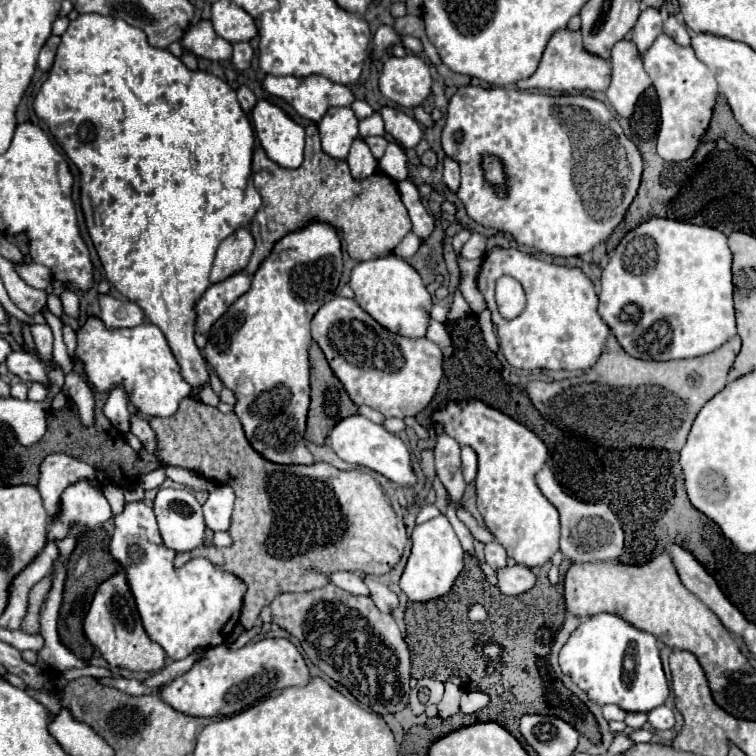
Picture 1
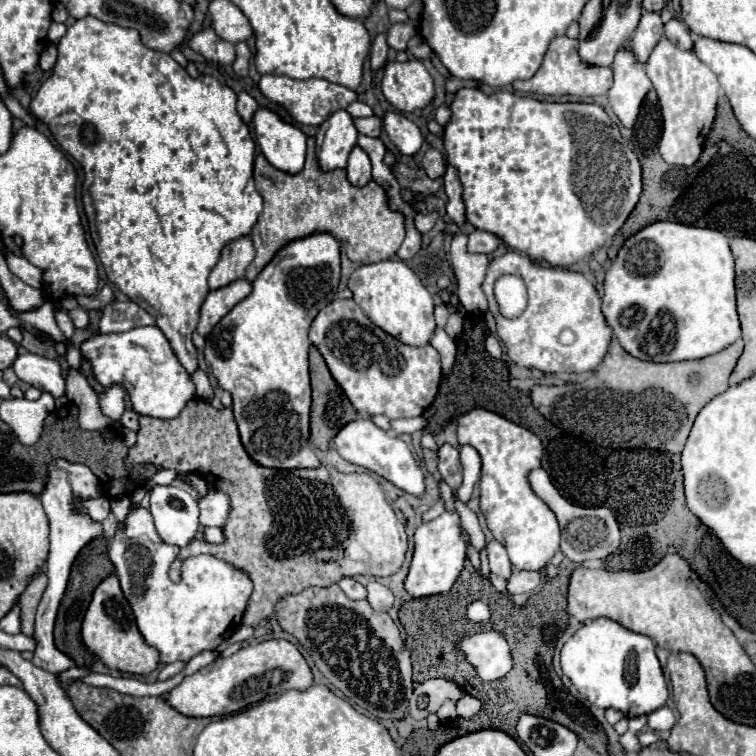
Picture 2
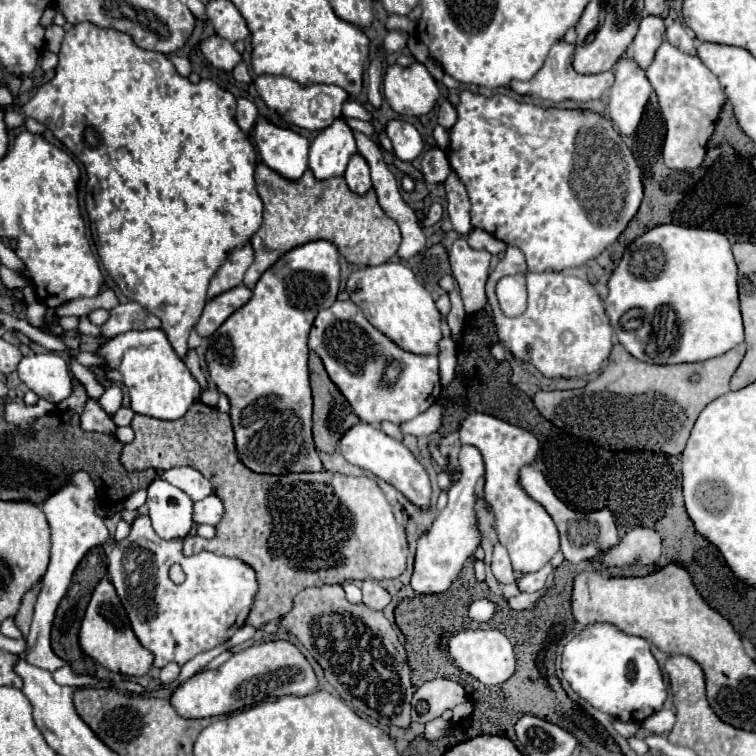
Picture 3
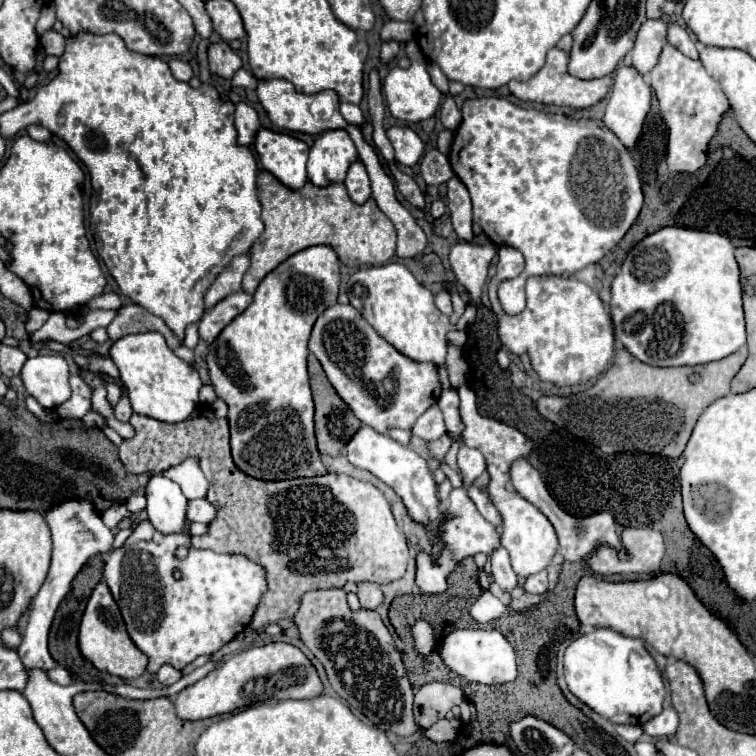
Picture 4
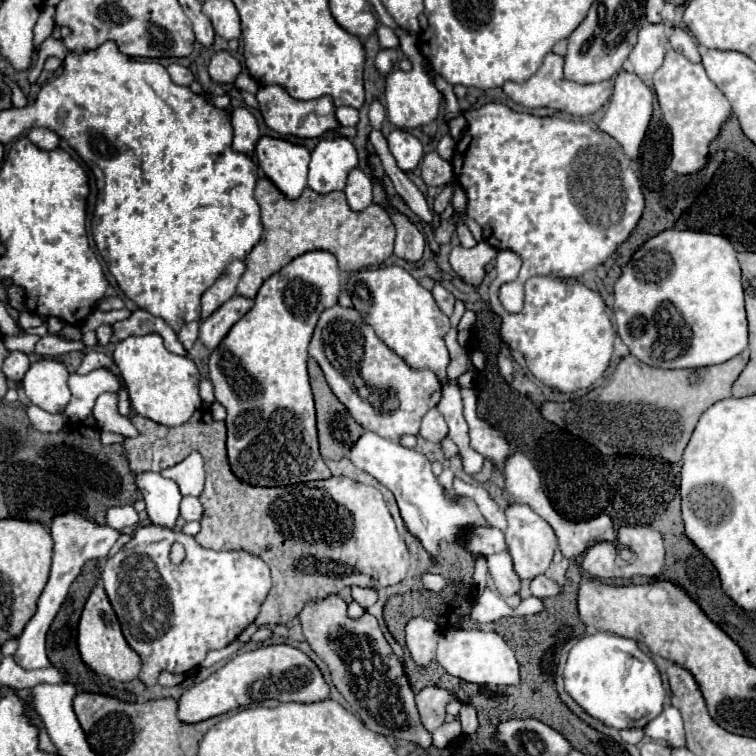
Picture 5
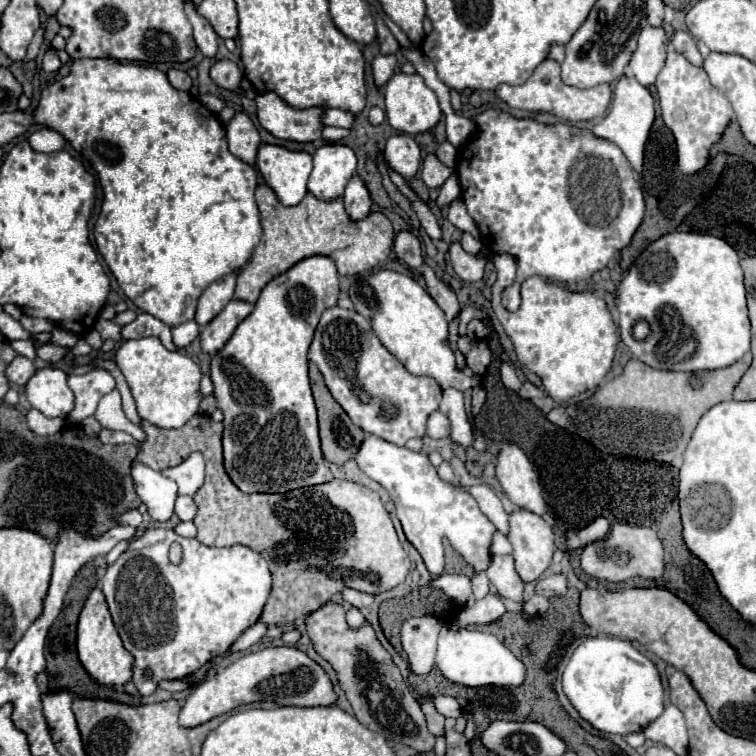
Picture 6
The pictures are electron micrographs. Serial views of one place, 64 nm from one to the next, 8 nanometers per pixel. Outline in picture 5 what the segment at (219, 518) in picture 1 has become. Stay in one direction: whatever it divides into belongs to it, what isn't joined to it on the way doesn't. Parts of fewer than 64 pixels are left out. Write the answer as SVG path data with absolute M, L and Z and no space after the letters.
M184 496L182 502L180 502L180 518L184 518L186 522L190 520L200 520L202 516L202 504L198 498L192 498L192 496Z

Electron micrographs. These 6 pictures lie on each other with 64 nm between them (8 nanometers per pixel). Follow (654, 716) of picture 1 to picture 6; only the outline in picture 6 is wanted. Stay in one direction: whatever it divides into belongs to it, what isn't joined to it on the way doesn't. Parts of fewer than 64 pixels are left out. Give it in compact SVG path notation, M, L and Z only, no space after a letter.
M668 706L660 718L656 718L648 728L644 728L648 740L668 746L676 754L684 754L688 746L688 734L684 726L684 716L676 706Z

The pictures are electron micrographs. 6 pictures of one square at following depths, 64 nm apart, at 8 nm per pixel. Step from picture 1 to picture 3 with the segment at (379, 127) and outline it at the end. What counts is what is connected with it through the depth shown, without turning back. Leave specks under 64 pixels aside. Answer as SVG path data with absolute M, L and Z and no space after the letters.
M347 119L346 122L354 131L362 132L367 136L371 136L375 132L371 122L358 119Z

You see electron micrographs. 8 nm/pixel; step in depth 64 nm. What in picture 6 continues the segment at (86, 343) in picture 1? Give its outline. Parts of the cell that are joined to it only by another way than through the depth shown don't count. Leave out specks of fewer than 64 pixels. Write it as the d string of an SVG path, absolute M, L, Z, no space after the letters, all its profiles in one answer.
M150 336L140 340L126 340L116 350L116 364L132 390L142 420L158 428L170 430L170 428L182 428L192 416L198 414L198 404L202 400L200 394L202 372L190 356L170 352L160 344L160 340Z

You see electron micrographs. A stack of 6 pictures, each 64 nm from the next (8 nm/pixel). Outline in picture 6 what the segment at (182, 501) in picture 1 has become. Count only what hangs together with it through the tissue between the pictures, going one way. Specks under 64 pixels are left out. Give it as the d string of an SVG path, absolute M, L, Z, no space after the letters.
M138 460L132 462L132 478L136 494L148 506L148 514L154 520L166 522L174 514L174 500L178 494L176 482Z

